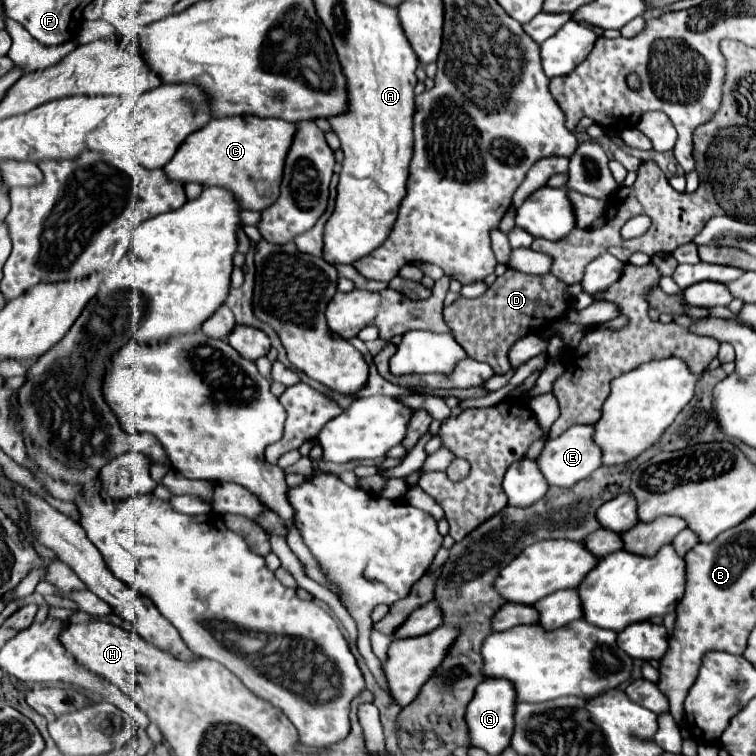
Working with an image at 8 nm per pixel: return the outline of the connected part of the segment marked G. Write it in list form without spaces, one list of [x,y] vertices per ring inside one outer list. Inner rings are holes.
[[[485,679],[477,685],[477,691],[473,695],[473,701],[467,707],[467,723],[469,723],[469,735],[471,745],[485,749],[489,755],[499,755],[505,747],[511,743],[513,735],[513,715],[515,715],[515,703],[517,703],[517,691],[509,679]]]

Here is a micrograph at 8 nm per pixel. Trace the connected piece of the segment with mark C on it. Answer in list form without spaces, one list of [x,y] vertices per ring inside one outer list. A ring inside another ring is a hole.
[[[235,115],[235,117],[211,119],[203,129],[191,133],[183,141],[183,145],[177,149],[175,157],[165,165],[165,173],[171,179],[179,179],[183,183],[197,181],[201,185],[225,187],[225,189],[233,191],[233,195],[237,197],[237,201],[243,209],[263,211],[271,203],[275,203],[275,199],[279,197],[279,185],[281,185],[281,179],[283,179],[283,165],[285,165],[285,157],[287,157],[287,151],[293,143],[295,133],[297,133],[295,123],[275,119],[275,117],[261,119],[261,117],[255,117],[255,115]]]

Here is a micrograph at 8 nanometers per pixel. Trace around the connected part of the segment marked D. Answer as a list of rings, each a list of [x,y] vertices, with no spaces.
[[[507,269],[505,275],[497,277],[495,283],[477,299],[459,297],[449,307],[443,309],[443,317],[455,341],[465,349],[475,361],[491,365],[493,373],[505,375],[511,365],[507,359],[509,347],[527,333],[537,333],[547,321],[563,319],[569,309],[571,297],[561,283],[551,273],[547,275],[525,275],[513,269]]]

